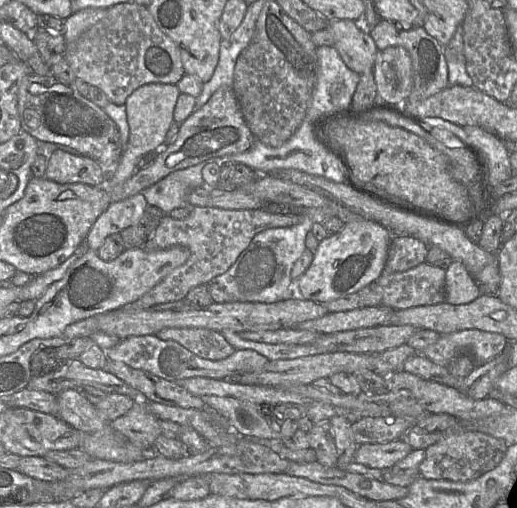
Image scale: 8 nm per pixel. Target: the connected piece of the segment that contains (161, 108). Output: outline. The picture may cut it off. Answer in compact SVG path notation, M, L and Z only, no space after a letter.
M147 83L134 90L125 102L129 140L114 175L106 181L108 187L122 185L137 170L138 160L147 153L155 153L164 146L165 136L173 120L173 112L180 91L176 84Z

